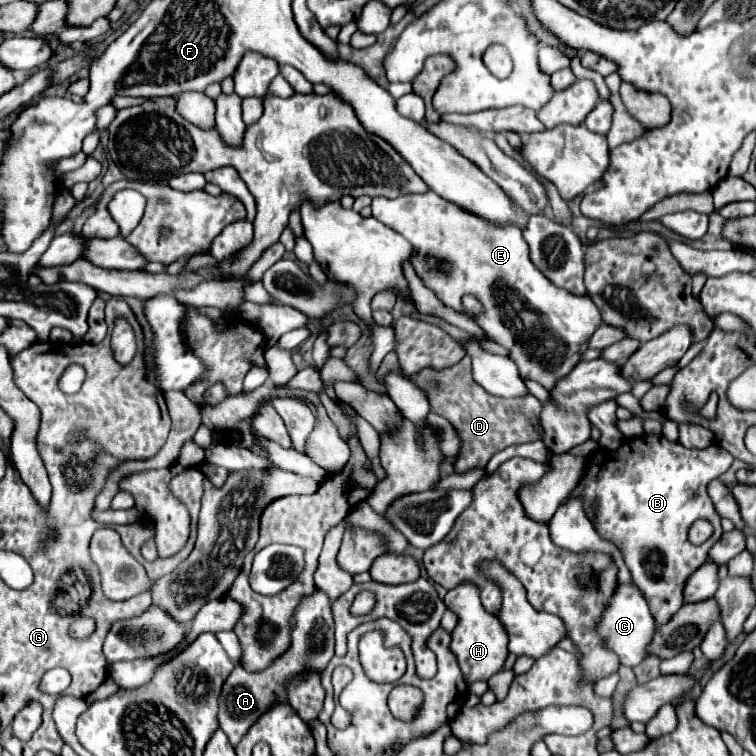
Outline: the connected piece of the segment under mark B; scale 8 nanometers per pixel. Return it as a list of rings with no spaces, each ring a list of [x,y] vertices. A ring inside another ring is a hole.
[[[643,434],[637,438],[623,440],[617,450],[603,450],[597,448],[587,460],[585,460],[585,474],[577,488],[561,502],[565,504],[571,498],[583,498],[583,510],[585,516],[591,520],[597,534],[615,544],[619,552],[623,554],[623,560],[631,572],[633,582],[643,592],[645,600],[649,602],[651,614],[655,622],[667,622],[679,606],[683,606],[683,582],[687,580],[687,574],[691,570],[697,570],[701,564],[707,562],[707,550],[721,538],[721,516],[715,512],[711,498],[707,494],[707,484],[715,478],[719,478],[727,468],[731,466],[733,456],[719,448],[717,444],[711,444],[709,448],[695,450],[685,448],[679,442],[669,442],[665,436],[657,434]],[[699,518],[709,520],[715,526],[713,536],[701,544],[693,546],[687,538],[687,532],[691,524]]]

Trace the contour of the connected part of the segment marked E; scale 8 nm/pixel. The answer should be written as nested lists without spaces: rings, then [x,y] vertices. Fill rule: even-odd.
[[[433,190],[427,194],[407,194],[395,200],[375,198],[371,216],[397,230],[415,248],[415,272],[437,294],[437,298],[455,310],[461,308],[463,294],[475,294],[485,306],[485,314],[475,322],[497,344],[511,350],[521,378],[531,378],[547,390],[580,361],[589,338],[601,325],[601,314],[589,296],[577,296],[557,288],[529,260],[527,242],[515,226],[499,230],[473,214],[461,212],[459,206],[439,198]],[[425,256],[451,264],[449,272],[427,264]]]

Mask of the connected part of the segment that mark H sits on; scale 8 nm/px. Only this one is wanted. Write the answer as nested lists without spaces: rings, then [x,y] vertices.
[[[463,582],[449,590],[445,596],[445,606],[453,610],[459,618],[457,626],[451,632],[449,650],[455,654],[467,684],[473,684],[477,680],[489,680],[495,672],[503,668],[503,662],[507,658],[507,632],[503,632],[501,622],[493,614],[487,614],[487,610],[483,610],[479,588],[471,582]]]

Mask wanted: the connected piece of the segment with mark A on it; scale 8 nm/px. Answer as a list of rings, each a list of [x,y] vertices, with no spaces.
[[[315,590],[313,596],[305,598],[295,612],[295,624],[293,624],[293,632],[291,632],[291,648],[275,660],[273,666],[269,666],[263,672],[257,674],[249,674],[243,670],[241,664],[235,666],[235,670],[231,672],[231,678],[227,678],[227,682],[223,684],[221,696],[219,696],[219,724],[221,730],[227,734],[229,744],[237,746],[239,740],[247,734],[247,730],[269,710],[269,706],[273,702],[287,702],[287,678],[299,674],[299,672],[321,672],[327,662],[333,658],[333,646],[335,646],[335,638],[333,638],[333,618],[331,618],[331,602],[329,598],[321,592]]]

